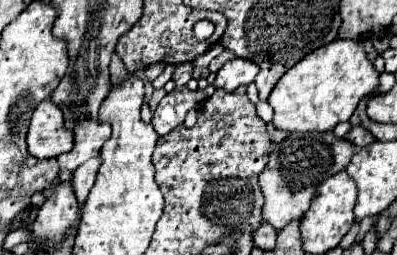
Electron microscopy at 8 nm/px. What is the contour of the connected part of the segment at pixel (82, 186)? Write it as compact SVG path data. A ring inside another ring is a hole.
M100 157L96 159L90 159L88 163L84 163L82 167L78 167L74 173L72 173L72 183L74 183L74 191L76 191L76 197L80 203L86 201L88 197L88 191L92 189L94 181L96 181L96 171L100 167Z

